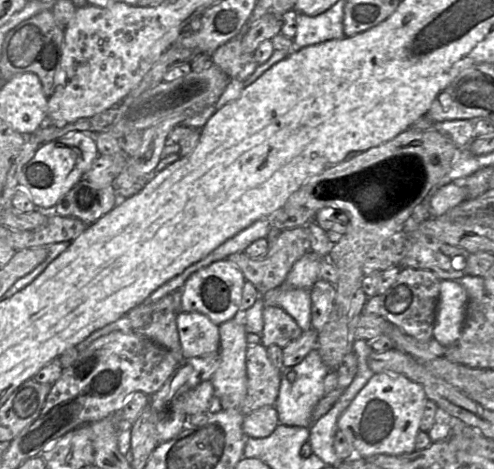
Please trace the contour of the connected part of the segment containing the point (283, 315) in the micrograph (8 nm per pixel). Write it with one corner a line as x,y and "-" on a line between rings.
265,305
262,316
264,325
262,334
260,336
260,343
266,348
272,345
284,348
291,342
298,339
303,333
302,329
297,324
295,319
278,306

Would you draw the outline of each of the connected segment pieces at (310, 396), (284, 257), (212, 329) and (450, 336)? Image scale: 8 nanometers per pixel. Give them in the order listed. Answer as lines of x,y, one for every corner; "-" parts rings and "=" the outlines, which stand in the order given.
316,349
312,350
299,364
282,369
280,392
274,405
277,410
279,424
308,429
313,425
313,409
326,395
324,379
330,372
=
299,226
279,232
270,244
268,252
261,258
249,258
244,252
241,252
229,255
226,260
241,270
245,280
256,287
260,297
266,292
283,285
293,265
310,250
306,228
=
180,312
176,326
185,360
205,357
219,352
219,326
198,312
=
442,280
433,337
449,347
461,337
469,296
457,280

